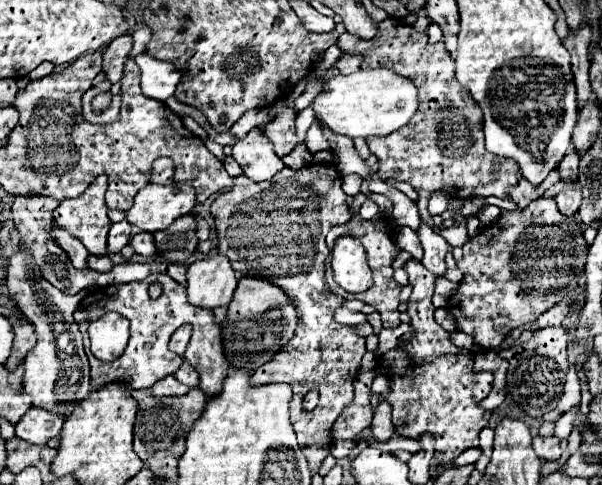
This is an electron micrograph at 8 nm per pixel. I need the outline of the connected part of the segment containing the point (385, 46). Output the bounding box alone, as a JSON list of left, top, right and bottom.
[337,19,519,225]

